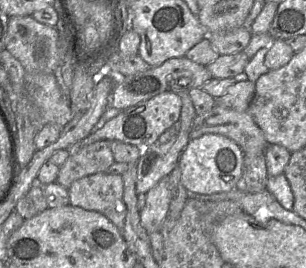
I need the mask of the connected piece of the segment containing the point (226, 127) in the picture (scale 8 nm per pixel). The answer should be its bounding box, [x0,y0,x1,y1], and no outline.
[190,105,269,154]

